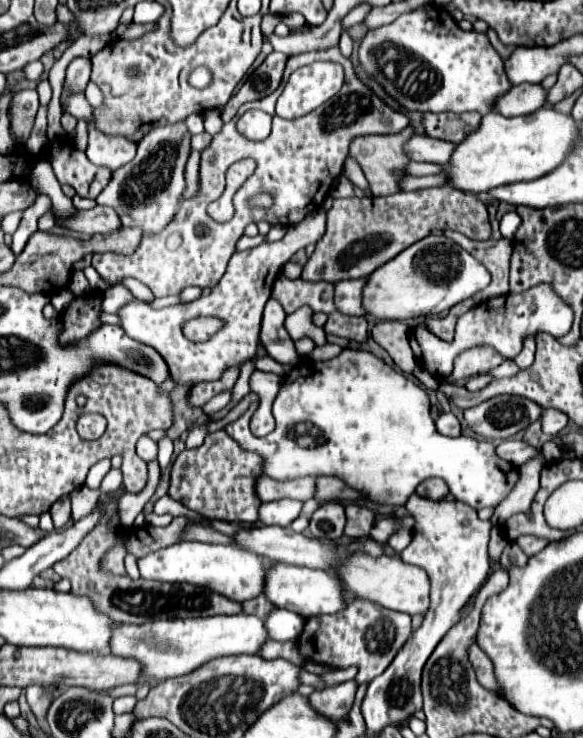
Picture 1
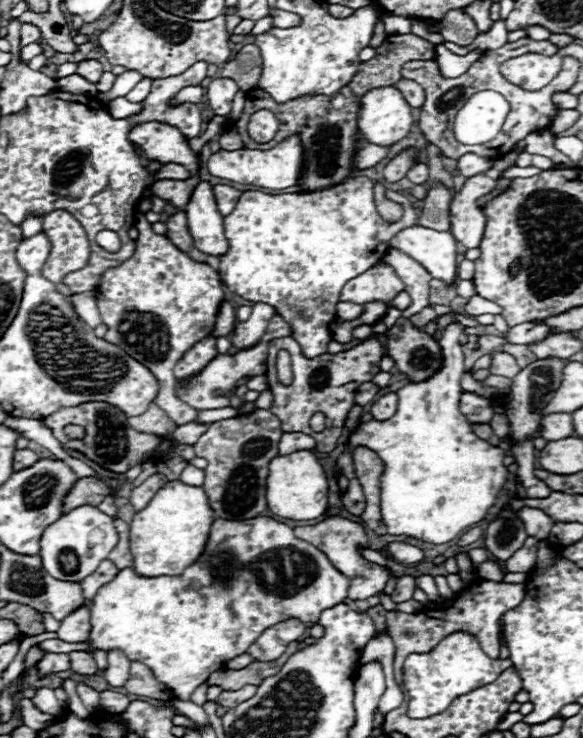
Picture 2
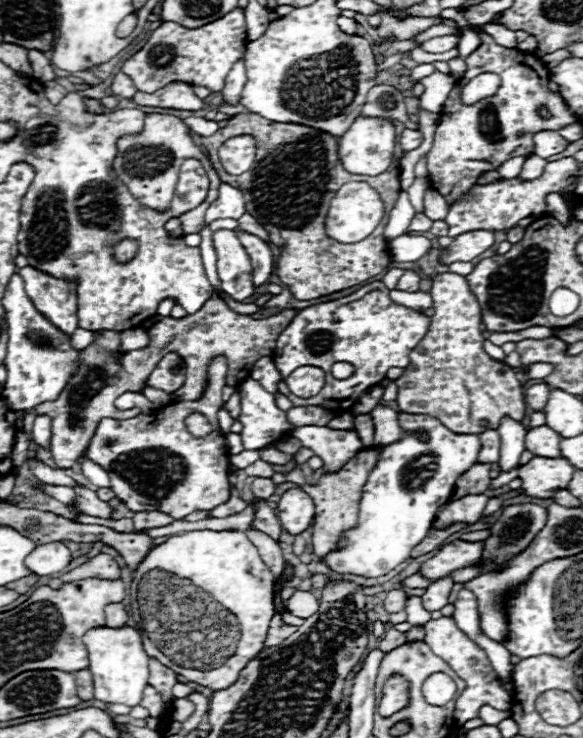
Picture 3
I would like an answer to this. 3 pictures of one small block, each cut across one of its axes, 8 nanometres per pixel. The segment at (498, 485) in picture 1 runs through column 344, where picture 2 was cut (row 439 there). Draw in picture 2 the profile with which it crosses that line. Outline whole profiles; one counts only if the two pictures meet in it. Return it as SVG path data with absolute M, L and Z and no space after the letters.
M452 320L440 332L438 344L442 348L442 368L428 380L410 382L410 384L402 386L396 392L398 394L398 410L390 420L384 420L384 422L370 420L370 422L358 424L358 428L352 432L352 436L346 444L344 452L336 460L334 476L344 474L350 480L346 492L340 492L340 500L348 512L352 512L354 516L360 516L366 508L366 500L364 500L362 486L354 472L352 450L356 446L368 446L382 458L384 474L380 480L380 490L382 490L380 492L380 508L382 508L382 520L388 526L388 534L396 534L396 536L406 534L406 536L418 538L422 542L446 544L452 538L456 538L456 534L460 534L464 528L484 520L484 516L494 506L500 490L504 488L504 484L508 480L508 468L502 462L506 452L502 448L492 446L486 440L480 440L478 436L474 436L470 422L460 412L460 394L462 394L460 376L466 372L462 346L458 342L458 336L462 330L464 330L464 326L460 322Z

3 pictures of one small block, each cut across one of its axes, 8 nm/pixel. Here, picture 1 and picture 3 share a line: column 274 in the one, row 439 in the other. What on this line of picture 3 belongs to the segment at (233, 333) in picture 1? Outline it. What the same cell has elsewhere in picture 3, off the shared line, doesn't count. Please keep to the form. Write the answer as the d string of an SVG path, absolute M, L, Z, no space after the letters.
M246 378L236 386L242 410L242 446L244 450L260 450L278 442L290 428L294 428L286 420L286 412L280 410L274 402L274 394L266 392L256 380Z

